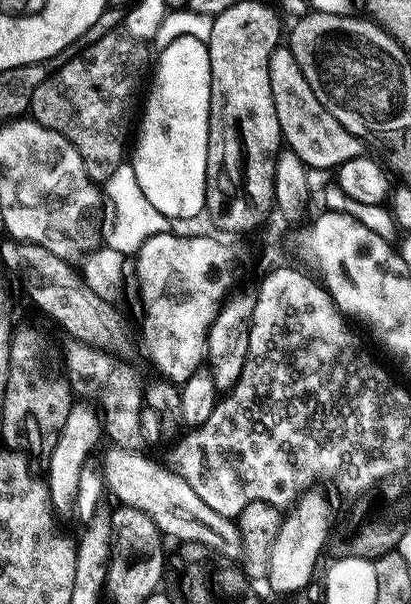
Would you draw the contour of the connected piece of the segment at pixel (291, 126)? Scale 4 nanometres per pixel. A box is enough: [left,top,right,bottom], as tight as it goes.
[269,45,354,157]

